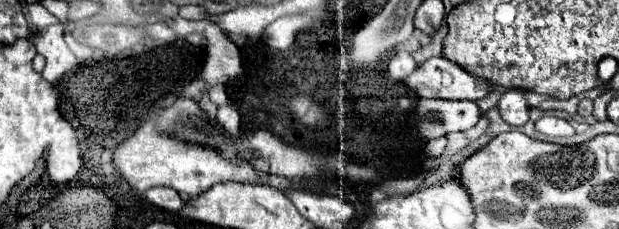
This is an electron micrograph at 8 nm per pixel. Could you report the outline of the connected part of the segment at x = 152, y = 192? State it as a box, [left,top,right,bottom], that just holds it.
[146,187,184,212]

